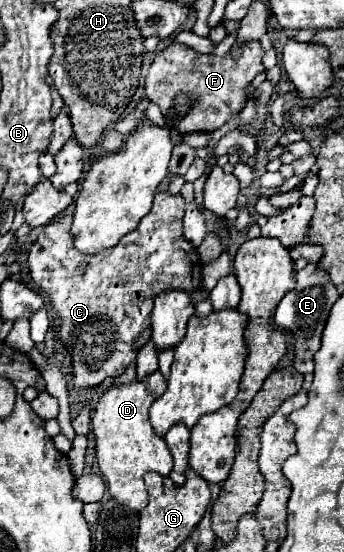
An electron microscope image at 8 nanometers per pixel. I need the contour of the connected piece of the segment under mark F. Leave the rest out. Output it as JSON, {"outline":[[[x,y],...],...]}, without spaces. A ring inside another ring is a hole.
{"outline":[[[259,40],[243,42],[241,44],[241,56],[231,58],[229,54],[225,56],[213,56],[213,54],[199,54],[193,48],[171,42],[163,52],[159,52],[149,68],[149,74],[145,78],[145,96],[161,106],[161,112],[171,112],[173,110],[173,100],[177,94],[191,94],[195,100],[195,106],[191,112],[183,118],[177,120],[177,128],[183,134],[191,132],[215,132],[221,128],[233,114],[237,114],[245,106],[245,88],[251,84],[251,80],[263,72],[261,56],[263,48]]]}

